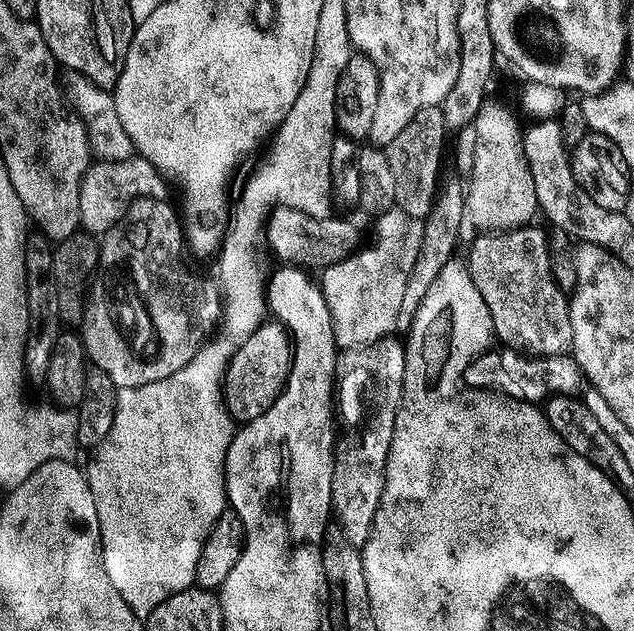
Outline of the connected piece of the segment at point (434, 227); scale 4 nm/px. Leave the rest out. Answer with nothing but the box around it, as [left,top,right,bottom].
[395,182,464,333]

